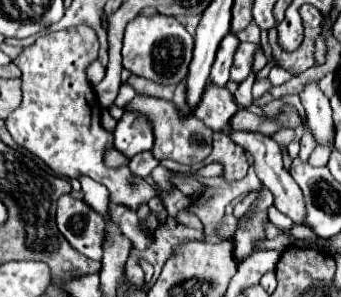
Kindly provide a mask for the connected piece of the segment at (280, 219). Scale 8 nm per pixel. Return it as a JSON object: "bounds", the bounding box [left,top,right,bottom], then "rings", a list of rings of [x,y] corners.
{"bounds":[267,206,293,230],"rings":[[[269,206],[267,214],[269,214],[269,220],[271,220],[275,226],[279,226],[279,228],[289,230],[289,228],[293,226],[293,220],[291,220],[291,218],[287,218],[285,214],[281,214],[281,212],[279,212],[275,206]]]}

